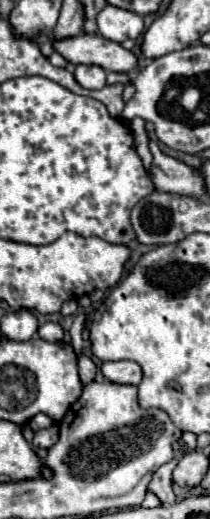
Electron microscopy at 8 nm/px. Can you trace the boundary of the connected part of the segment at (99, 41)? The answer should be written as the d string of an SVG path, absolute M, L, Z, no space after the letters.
M80 32L78 38L62 38L62 42L52 42L52 46L72 64L96 64L106 72L130 72L136 68L136 56L130 50L100 34Z

